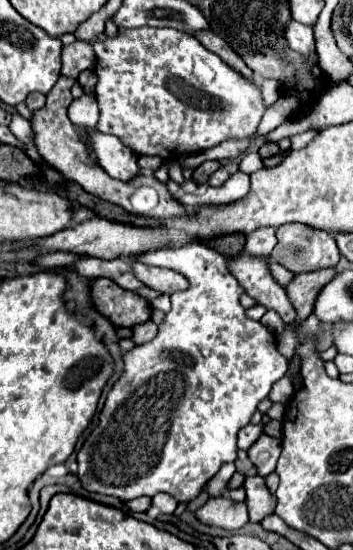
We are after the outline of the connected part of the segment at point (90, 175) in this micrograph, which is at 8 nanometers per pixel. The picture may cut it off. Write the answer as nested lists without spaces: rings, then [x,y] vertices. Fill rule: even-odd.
[[[60,76],[56,86],[46,94],[46,104],[40,108],[40,110],[34,110],[32,112],[32,118],[30,118],[30,126],[32,126],[32,140],[34,140],[34,146],[38,150],[38,154],[48,162],[52,164],[56,170],[60,170],[68,180],[74,180],[78,182],[86,192],[102,198],[102,200],[108,200],[112,204],[118,204],[122,206],[126,212],[132,212],[130,210],[130,194],[140,188],[140,186],[152,186],[156,192],[158,192],[158,208],[156,208],[156,218],[172,218],[172,216],[186,216],[190,210],[186,210],[184,206],[180,206],[176,202],[176,198],[166,190],[166,186],[162,182],[158,182],[154,176],[148,176],[148,174],[140,174],[136,176],[132,182],[120,182],[116,178],[108,178],[108,174],[104,174],[104,170],[96,164],[92,164],[90,156],[88,156],[88,150],[86,146],[80,142],[80,134],[78,134],[78,128],[70,122],[66,110],[72,102],[72,94],[70,94],[70,88],[72,84],[76,82],[76,78],[68,78],[68,76]]]

